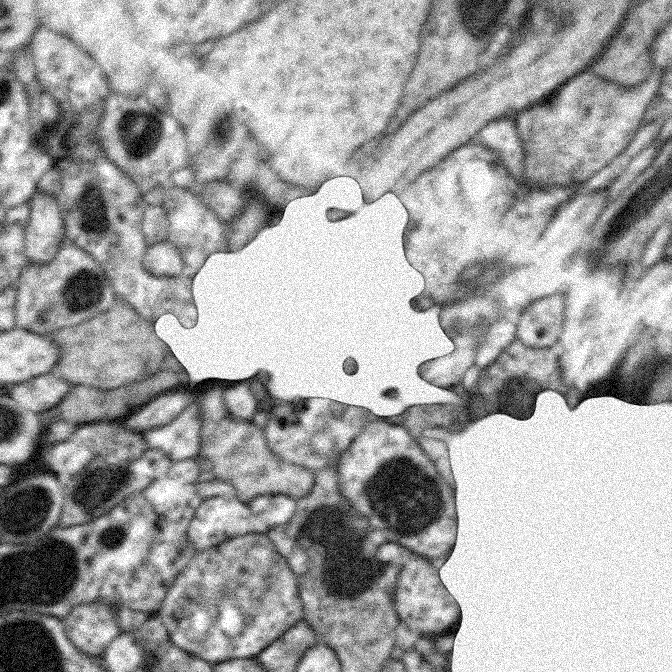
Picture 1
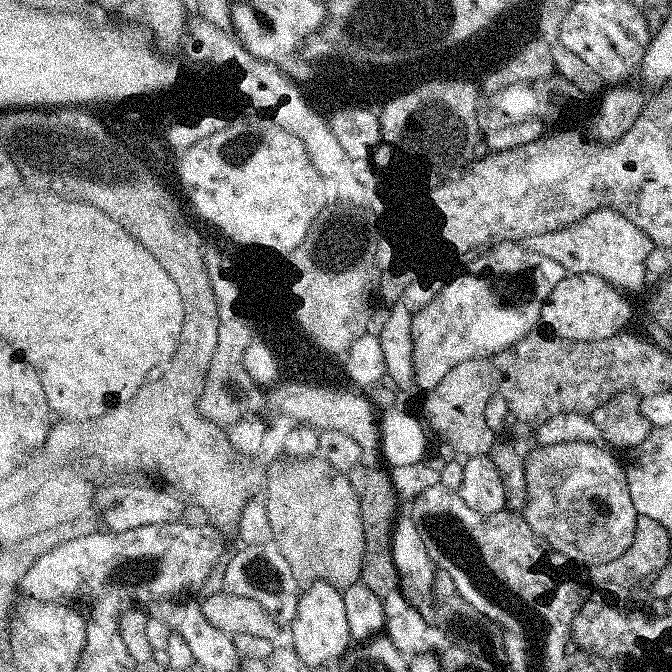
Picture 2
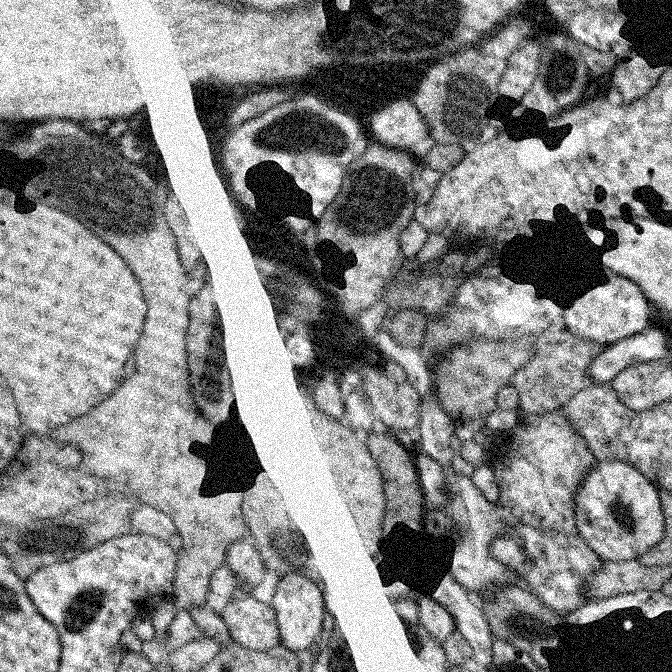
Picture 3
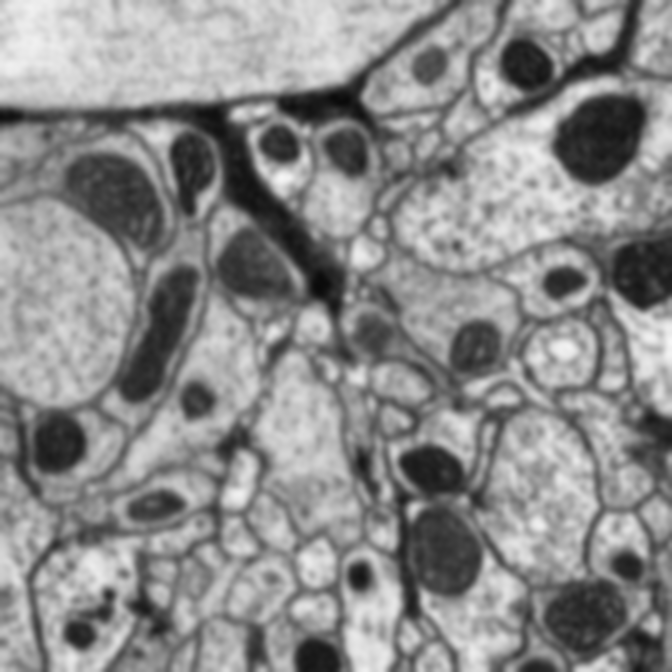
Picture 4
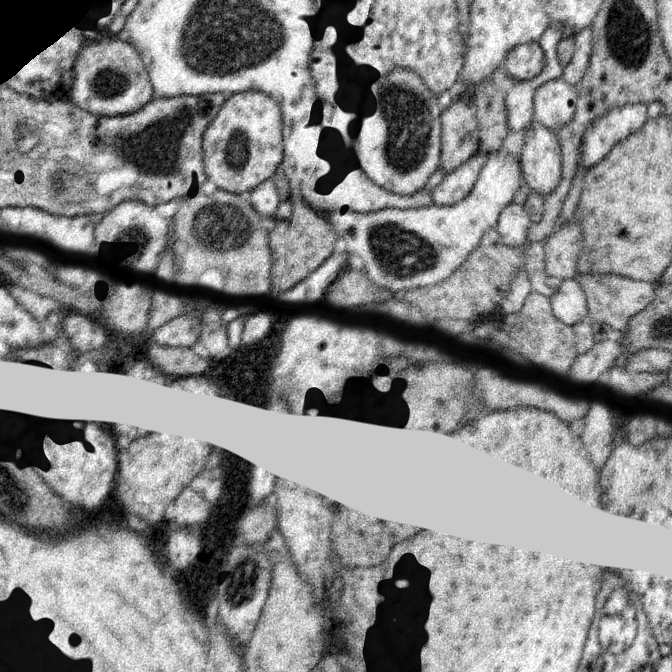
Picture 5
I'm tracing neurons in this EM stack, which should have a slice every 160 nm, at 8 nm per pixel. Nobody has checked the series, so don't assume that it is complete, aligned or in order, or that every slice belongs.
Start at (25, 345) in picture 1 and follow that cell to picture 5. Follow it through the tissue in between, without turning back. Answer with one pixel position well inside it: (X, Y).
(512, 224)

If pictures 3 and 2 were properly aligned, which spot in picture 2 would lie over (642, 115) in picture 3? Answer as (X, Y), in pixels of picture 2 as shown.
(625, 123)

